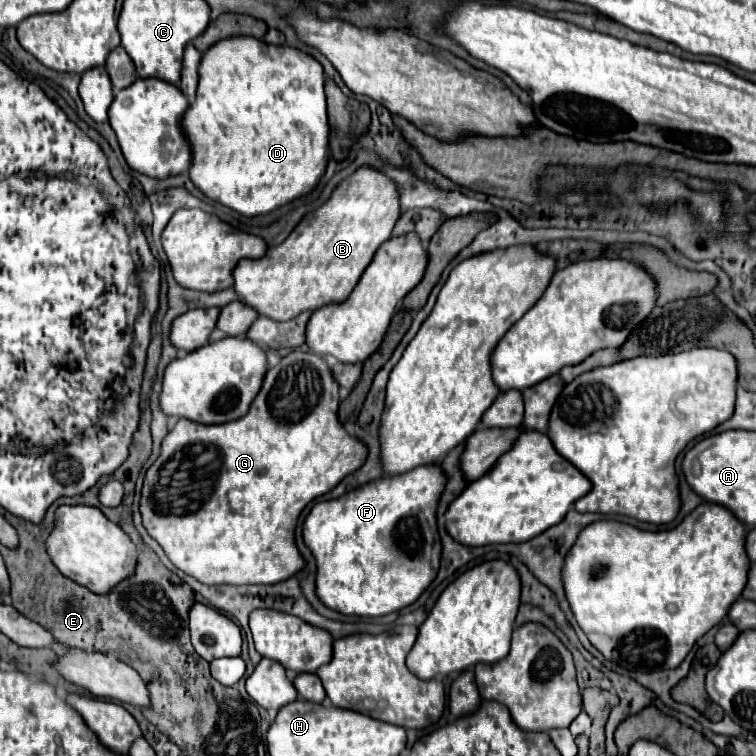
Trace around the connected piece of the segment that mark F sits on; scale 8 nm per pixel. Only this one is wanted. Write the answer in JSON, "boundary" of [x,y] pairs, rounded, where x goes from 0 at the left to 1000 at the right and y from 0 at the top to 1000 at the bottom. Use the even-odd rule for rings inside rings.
{"boundary":[[[579,614],[563,616],[563,619],[548,619],[548,624],[537,624],[537,630],[524,630],[521,635],[492,635],[484,643],[476,643],[444,661],[431,661],[431,664],[421,664],[405,690],[402,690],[402,717],[405,722],[413,728],[415,738],[418,738],[418,749],[421,749],[421,759],[418,759],[418,786],[423,788],[423,794],[434,802],[442,804],[452,812],[471,812],[471,815],[508,815],[524,807],[532,807],[534,802],[545,799],[566,775],[569,770],[577,765],[579,751],[582,751],[582,733],[585,733],[585,717],[579,709],[579,693],[577,693],[577,675],[579,675],[579,661],[587,651],[590,643],[590,627]]]}

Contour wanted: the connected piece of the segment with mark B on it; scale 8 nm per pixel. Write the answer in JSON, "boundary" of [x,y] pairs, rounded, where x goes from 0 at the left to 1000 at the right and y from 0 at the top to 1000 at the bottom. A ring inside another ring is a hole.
{"boundary":[[[476,220],[460,238],[447,243],[421,280],[399,288],[373,323],[357,328],[341,344],[317,344],[310,357],[310,381],[320,399],[368,426],[437,399],[455,399],[500,325],[519,312],[526,288],[526,243],[489,220]]]}

